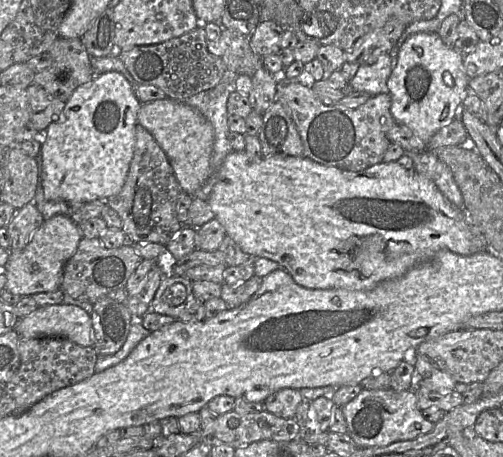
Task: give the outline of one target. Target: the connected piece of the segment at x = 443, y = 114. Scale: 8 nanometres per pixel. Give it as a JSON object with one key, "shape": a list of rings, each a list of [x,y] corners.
{"shape":[[[437,32],[411,35],[402,44],[387,82],[392,100],[390,110],[397,124],[406,125],[421,140],[428,142],[436,132],[455,119],[456,111],[462,108],[468,90],[469,77],[463,57],[461,52],[446,46]]]}

